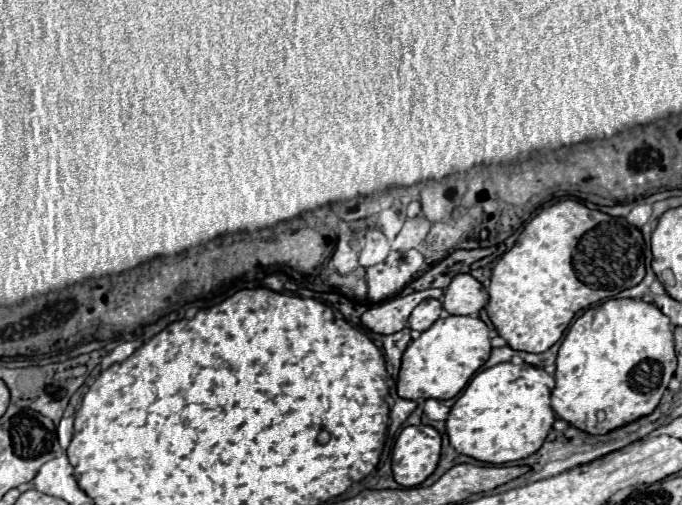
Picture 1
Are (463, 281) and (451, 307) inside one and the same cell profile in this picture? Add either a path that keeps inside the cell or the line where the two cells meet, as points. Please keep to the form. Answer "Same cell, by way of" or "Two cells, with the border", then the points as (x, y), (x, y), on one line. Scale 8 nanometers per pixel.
Same cell, by way of (457, 287), (453, 306)

